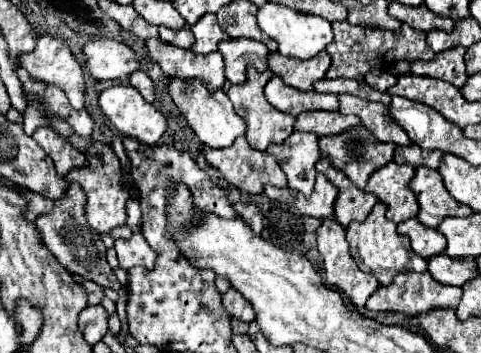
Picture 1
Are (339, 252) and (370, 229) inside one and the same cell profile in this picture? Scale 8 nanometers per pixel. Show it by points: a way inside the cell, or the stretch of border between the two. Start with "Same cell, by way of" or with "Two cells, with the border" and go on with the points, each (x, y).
Two cells, with the border (346, 229), (346, 239), (353, 260), (355, 260), (356, 265), (359, 266), (359, 268), (362, 271), (373, 274), (373, 276), (379, 281), (380, 286)

